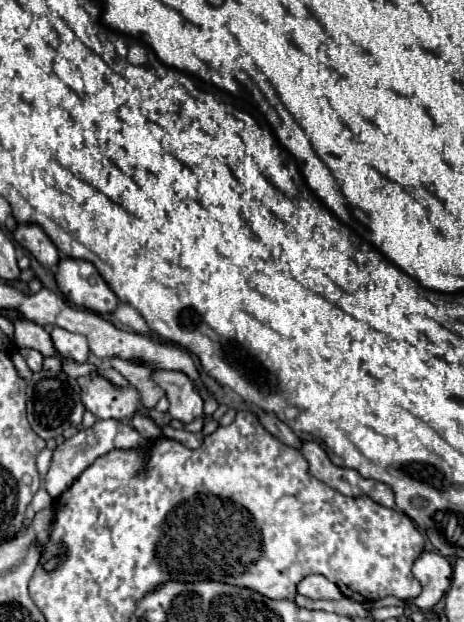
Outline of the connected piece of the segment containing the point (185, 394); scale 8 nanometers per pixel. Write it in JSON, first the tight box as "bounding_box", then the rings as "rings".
{"bounding_box":[152,369,202,423],"rings":[[[158,369],[154,371],[152,379],[166,391],[166,397],[170,401],[168,413],[182,421],[182,423],[192,423],[194,419],[202,417],[202,397],[194,389],[192,379],[180,371],[164,371]]]}

